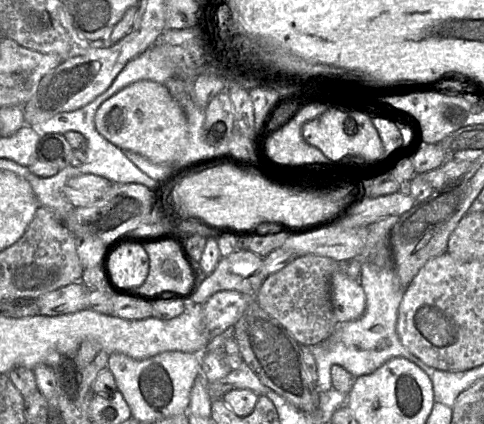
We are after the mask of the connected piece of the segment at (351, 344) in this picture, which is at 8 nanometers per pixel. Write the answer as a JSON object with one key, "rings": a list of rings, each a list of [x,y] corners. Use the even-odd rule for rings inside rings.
{"rings":[[[363,262],[360,284],[366,297],[363,315],[356,320],[337,323],[330,337],[308,346],[316,363],[318,392],[332,388],[330,370],[334,364],[343,367],[353,377],[371,374],[385,362],[396,357],[406,358],[421,368],[421,360],[401,343],[396,331],[398,309],[407,287],[402,286],[393,267],[381,268],[373,263]]]}

